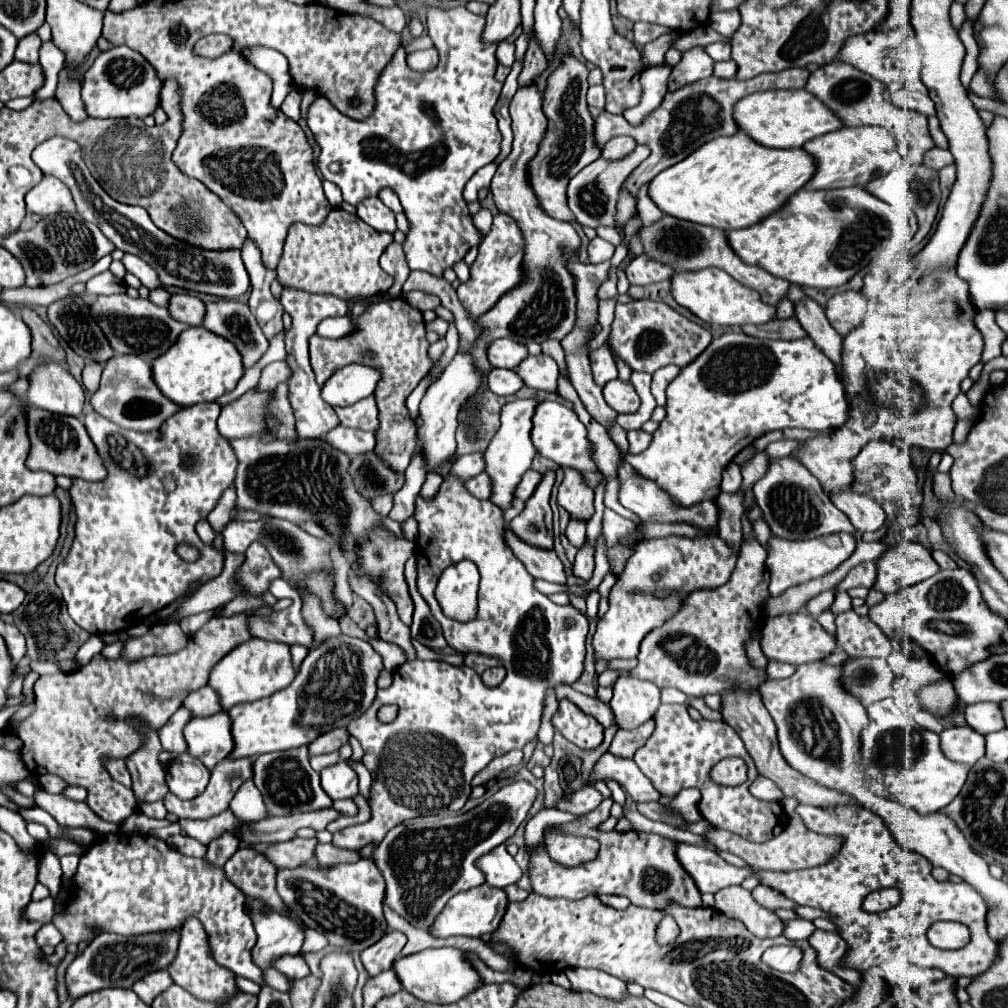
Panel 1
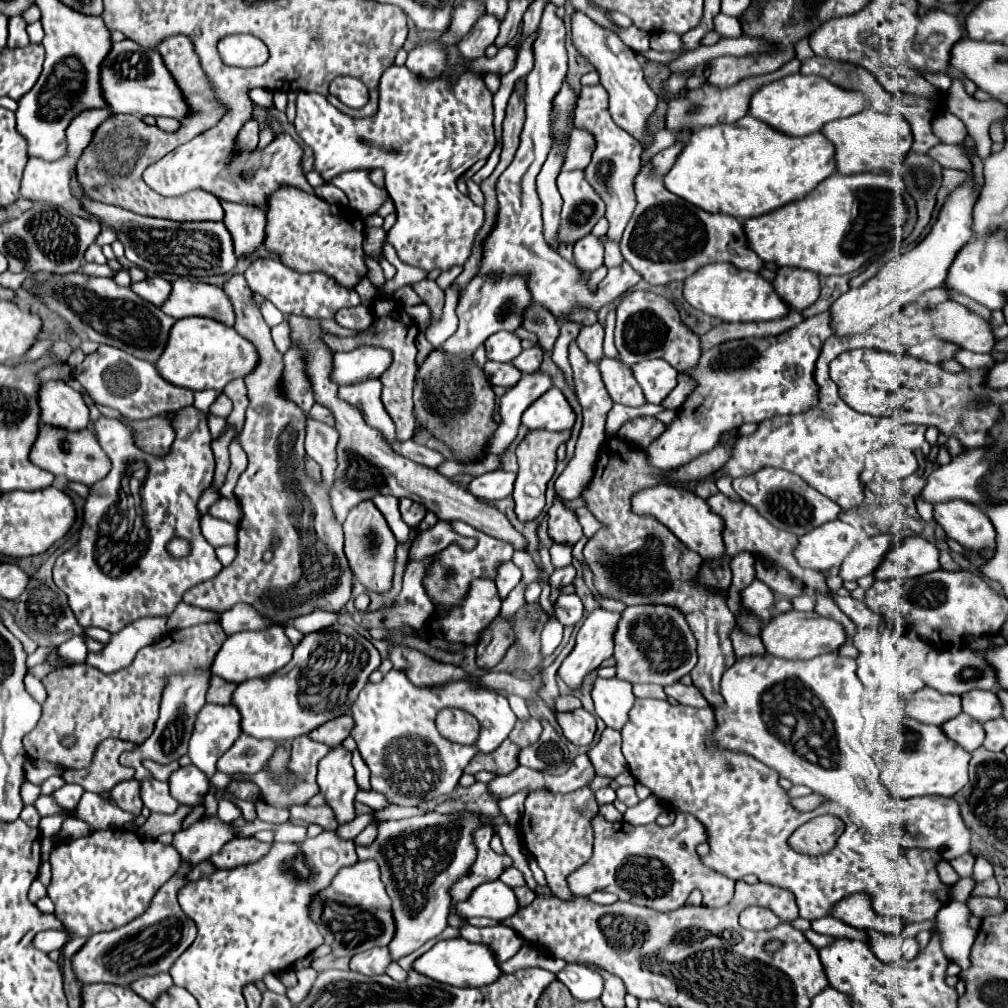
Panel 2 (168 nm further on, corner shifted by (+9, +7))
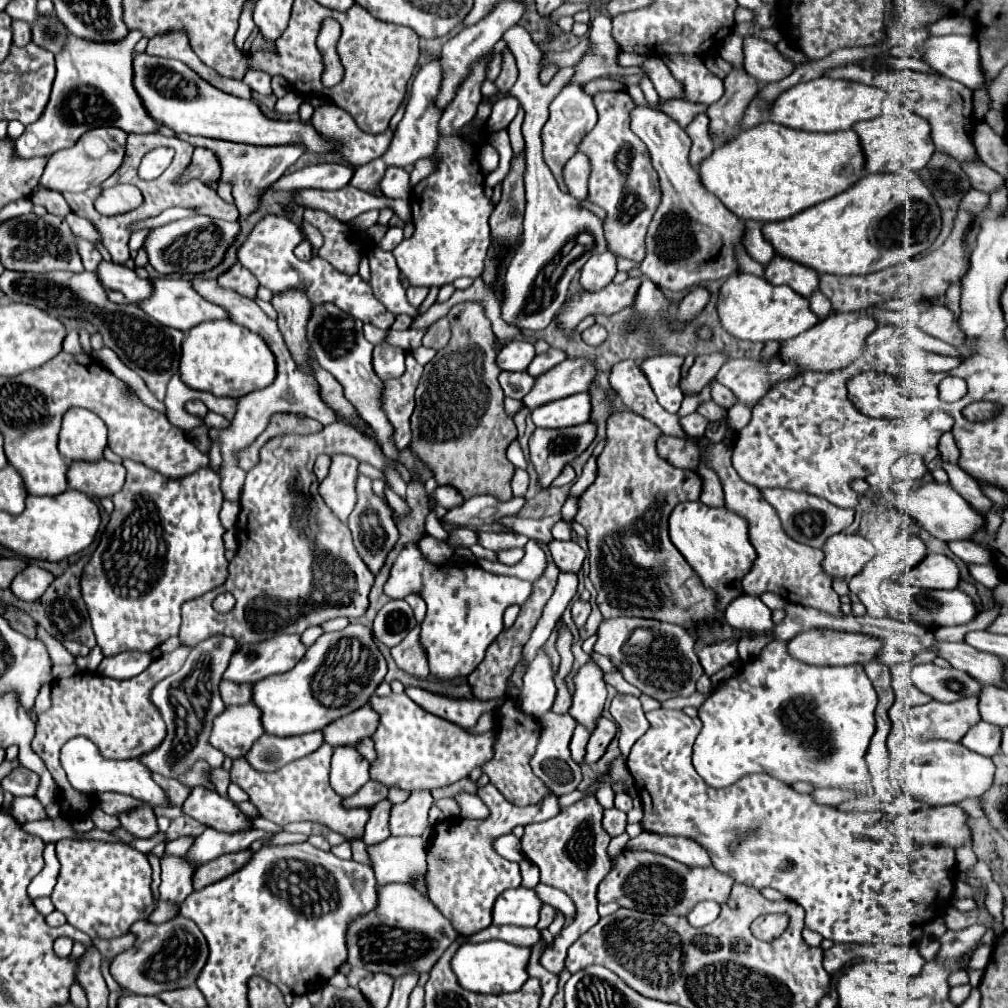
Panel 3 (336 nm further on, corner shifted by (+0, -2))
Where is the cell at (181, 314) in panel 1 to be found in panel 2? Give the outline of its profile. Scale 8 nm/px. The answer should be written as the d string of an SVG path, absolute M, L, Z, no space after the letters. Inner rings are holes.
M148 276L142 282L132 282L130 288L140 298L144 298L144 300L156 304L156 306L160 306L168 298L168 294L170 294L170 284L164 278L160 278L160 276L156 276L156 278L154 276Z

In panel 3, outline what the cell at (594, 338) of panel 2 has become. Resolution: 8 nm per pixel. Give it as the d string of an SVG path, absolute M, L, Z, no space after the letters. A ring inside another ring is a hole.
M593 325L593 327L589 327L587 331L583 331L583 341L587 343L587 345L591 345L591 347L599 347L605 339L607 339L607 331L605 331L605 327L601 327L601 325Z

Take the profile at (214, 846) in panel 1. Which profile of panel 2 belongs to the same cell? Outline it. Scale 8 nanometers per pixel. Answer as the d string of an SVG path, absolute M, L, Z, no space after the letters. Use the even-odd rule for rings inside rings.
M182 866L176 876L156 892L152 906L148 906L148 910L140 914L136 922L88 938L84 948L72 958L74 972L84 984L108 982L128 986L138 978L168 972L172 968L176 958L180 958L180 954L184 954L184 950L188 950L188 946L196 940L196 924L180 910L180 904L176 900L176 892L186 884L184 876L190 870L190 866Z

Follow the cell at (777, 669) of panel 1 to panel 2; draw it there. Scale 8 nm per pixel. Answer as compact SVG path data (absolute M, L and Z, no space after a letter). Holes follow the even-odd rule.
M738 626L732 628L730 640L732 640L732 646L734 646L738 656L750 656L750 654L764 654L766 652L760 636L750 636L744 630L740 630Z

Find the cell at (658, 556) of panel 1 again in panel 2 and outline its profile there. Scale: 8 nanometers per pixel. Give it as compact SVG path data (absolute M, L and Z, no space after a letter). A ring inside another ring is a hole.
M602 608L594 610L582 624L576 636L576 646L564 658L562 666L558 668L558 678L570 688L578 690L582 680L596 670L606 658L612 656L612 640L614 630L620 620L620 614L604 612Z

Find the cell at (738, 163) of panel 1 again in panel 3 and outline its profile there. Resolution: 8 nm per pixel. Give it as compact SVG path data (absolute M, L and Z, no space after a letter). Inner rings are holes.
M771 121L739 131L701 161L699 177L731 213L749 221L783 221L835 197L863 175L861 147L853 131L809 133Z

